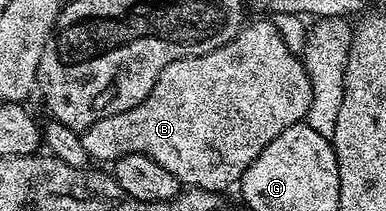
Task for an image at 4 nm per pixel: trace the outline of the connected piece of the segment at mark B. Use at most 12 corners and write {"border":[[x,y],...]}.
{"border":[[277,24],[165,65],[81,136],[234,188],[311,86]]}

